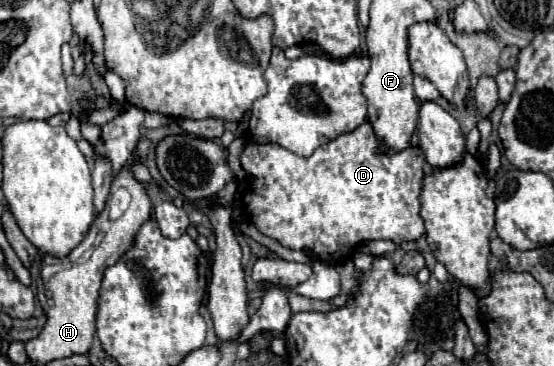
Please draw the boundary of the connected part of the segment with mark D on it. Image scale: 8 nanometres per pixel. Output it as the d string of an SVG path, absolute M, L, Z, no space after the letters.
M364 122L356 132L338 136L336 142L320 146L310 158L300 158L276 144L258 144L250 140L242 152L242 168L250 174L252 182L242 200L254 226L292 250L306 250L306 254L324 260L326 264L342 264L350 258L354 246L368 240L390 240L402 244L418 240L424 234L424 222L420 218L420 188L422 188L422 162L420 148L406 148L394 156L378 154L378 140L372 126Z

